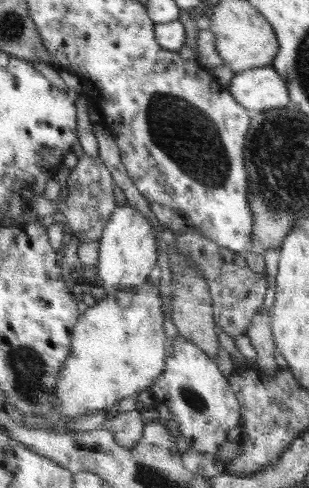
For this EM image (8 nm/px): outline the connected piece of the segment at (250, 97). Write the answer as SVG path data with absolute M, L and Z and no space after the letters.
M273 65L235 73L228 88L239 105L256 112L291 106L289 84Z

